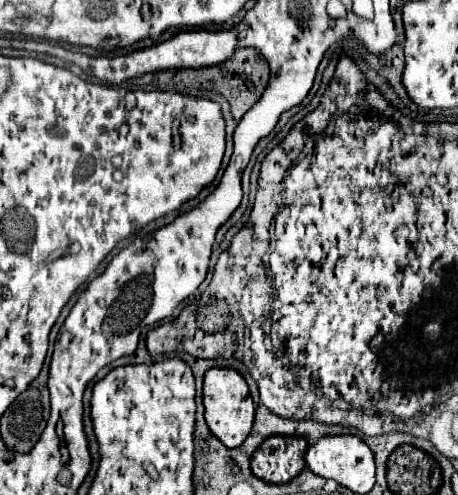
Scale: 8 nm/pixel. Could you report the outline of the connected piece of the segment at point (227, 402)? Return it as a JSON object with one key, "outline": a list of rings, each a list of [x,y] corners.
{"outline":[[[210,368],[204,376],[206,424],[226,448],[238,448],[250,434],[252,422],[254,422],[254,406],[246,404],[248,394],[250,392],[248,392],[246,380],[232,368]]]}

